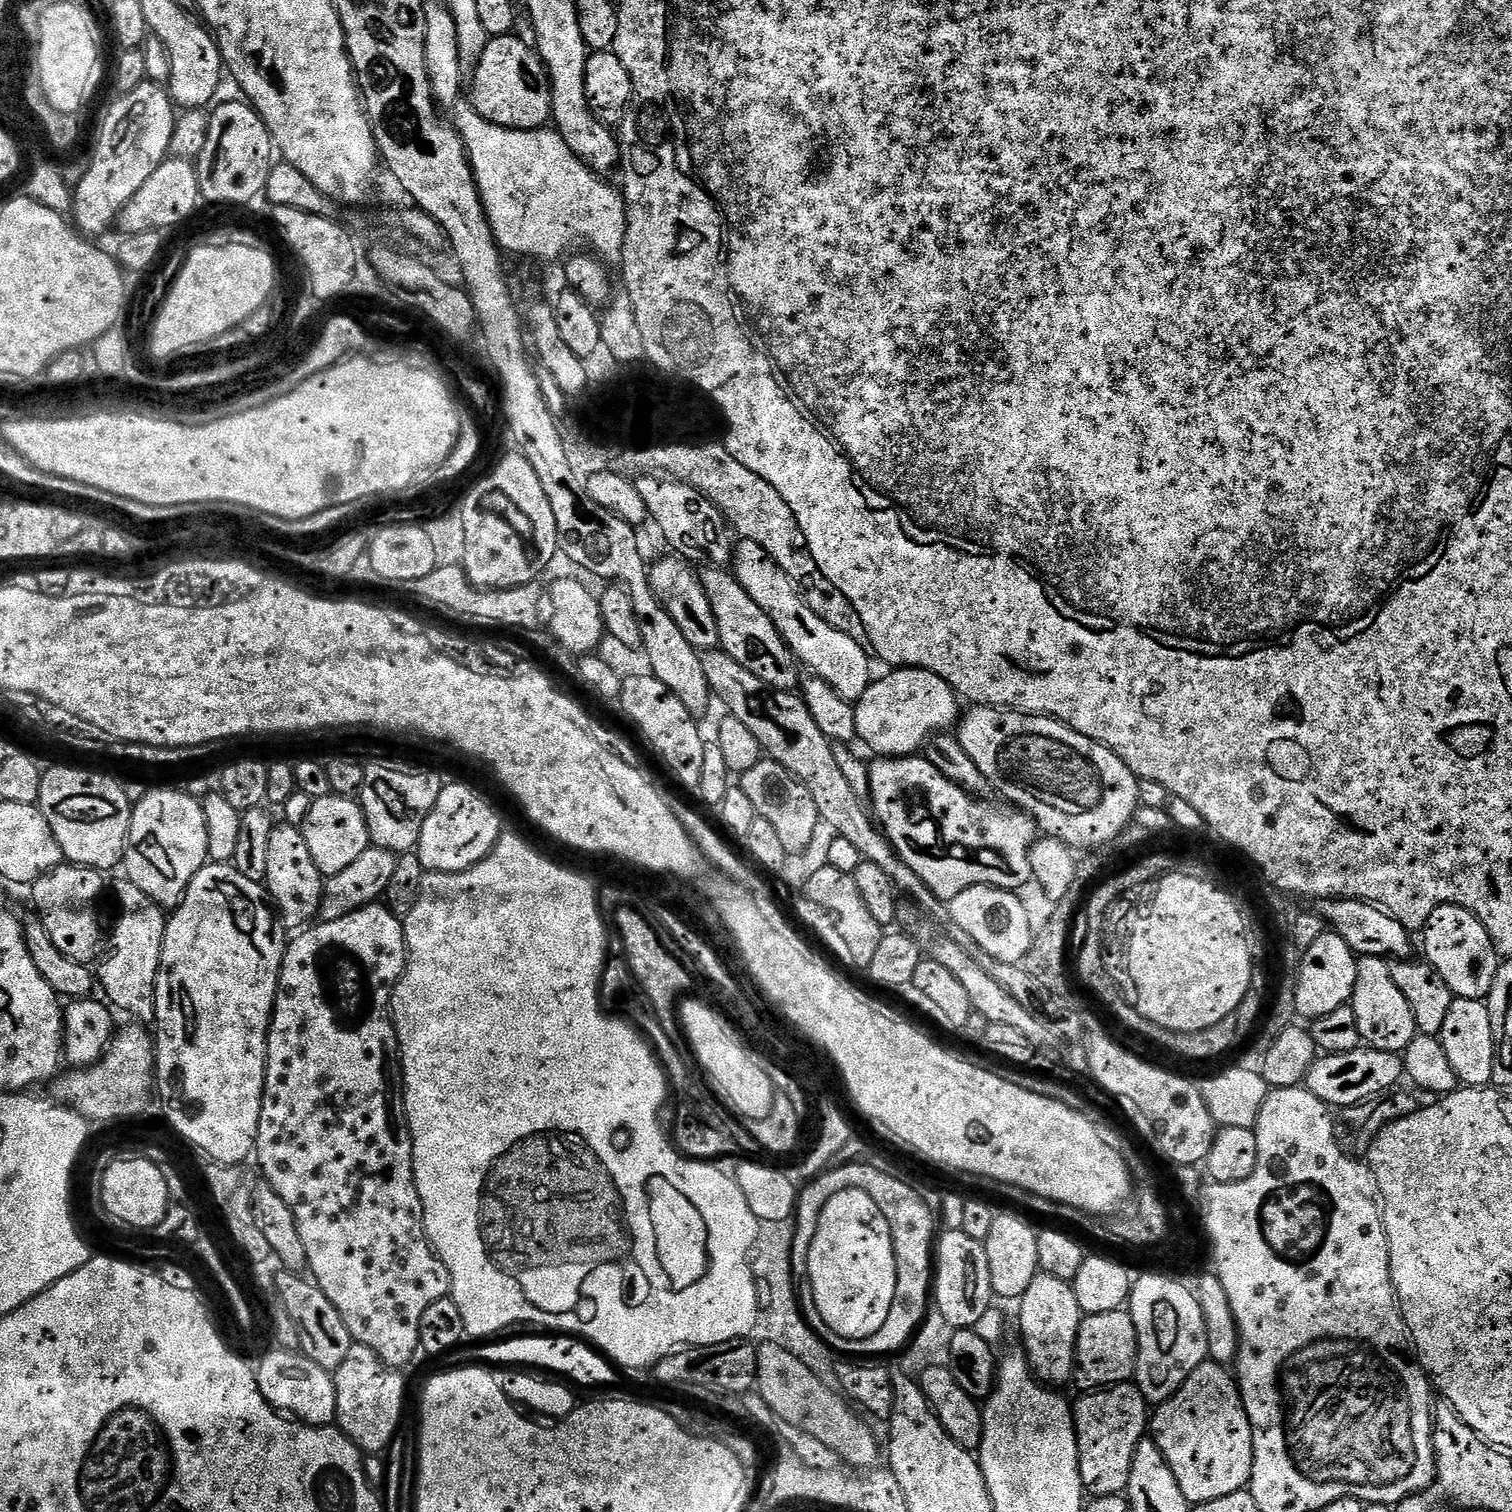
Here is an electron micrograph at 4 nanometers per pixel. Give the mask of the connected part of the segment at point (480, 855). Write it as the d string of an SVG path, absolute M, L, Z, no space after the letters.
M448 782L442 794L438 794L438 802L434 802L434 810L430 810L422 826L414 851L425 873L465 872L492 853L501 835L500 816L495 806L470 785Z

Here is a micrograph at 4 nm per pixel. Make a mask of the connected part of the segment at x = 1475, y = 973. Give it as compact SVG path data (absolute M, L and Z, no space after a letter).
M1440 904L1430 914L1422 929L1427 963L1450 986L1453 997L1462 1000L1487 1001L1502 963L1486 926L1470 910L1457 904Z

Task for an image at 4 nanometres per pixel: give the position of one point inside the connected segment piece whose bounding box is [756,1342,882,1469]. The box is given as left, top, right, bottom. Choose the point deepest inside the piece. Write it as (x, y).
(794, 1394)

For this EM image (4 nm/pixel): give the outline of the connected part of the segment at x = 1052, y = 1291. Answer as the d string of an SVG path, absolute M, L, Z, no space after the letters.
M1037 1271L1034 1282L1026 1286L1026 1294L1022 1294L1018 1301L1020 1307L1020 1340L1024 1356L1032 1368L1037 1380L1045 1386L1060 1386L1071 1378L1076 1368L1076 1335L1080 1329L1082 1313L1078 1306L1078 1298L1074 1294L1071 1283L1062 1278L1054 1278L1054 1274Z

